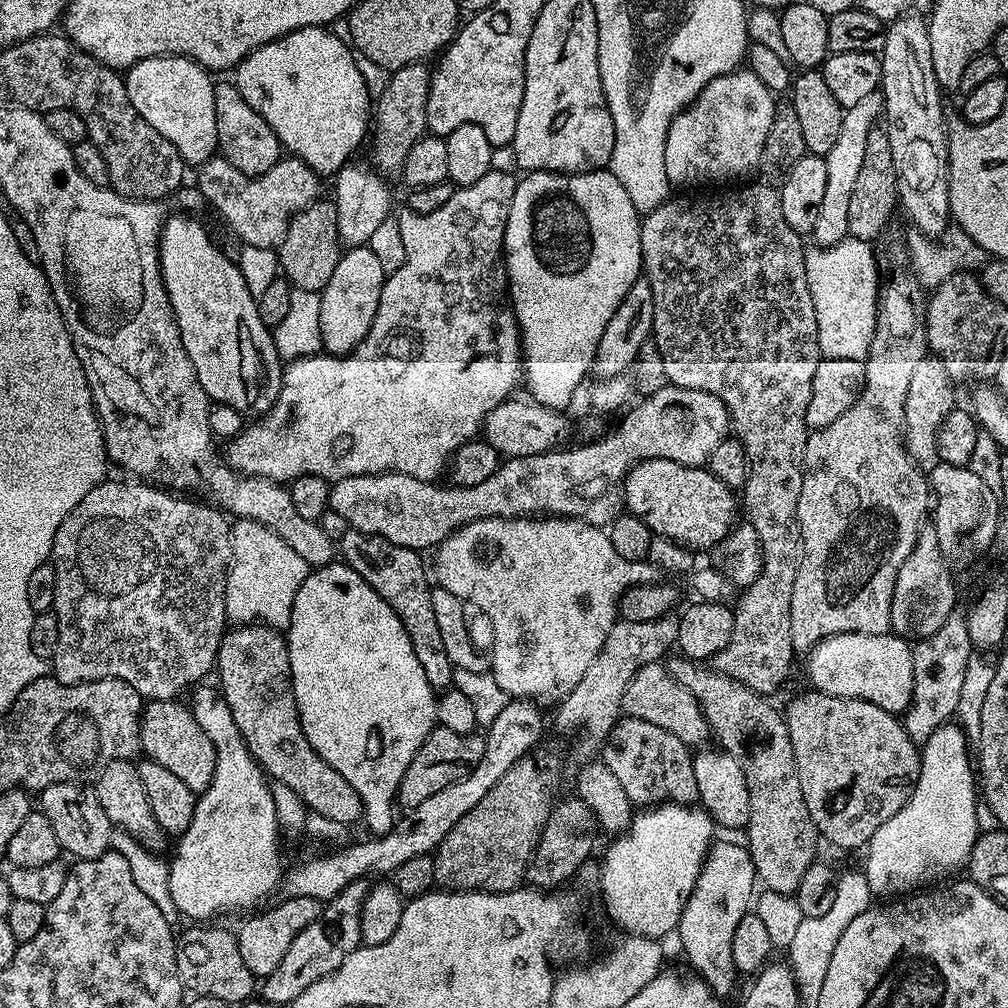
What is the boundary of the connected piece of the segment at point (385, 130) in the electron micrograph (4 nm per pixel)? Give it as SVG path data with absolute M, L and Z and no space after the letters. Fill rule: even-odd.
M427 63L407 64L395 69L388 80L388 85L374 100L374 140L371 163L375 171L385 178L399 177L404 171L406 154L410 154L414 142L418 142L428 132L426 122L426 102L432 81L432 72Z

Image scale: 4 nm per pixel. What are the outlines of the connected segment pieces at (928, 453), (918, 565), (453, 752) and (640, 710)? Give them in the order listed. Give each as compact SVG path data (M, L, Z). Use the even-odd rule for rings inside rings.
M926 354L918 362L913 377L910 378L910 391L904 403L904 444L908 453L921 472L931 474L936 465L941 463L938 450L938 434L952 409L957 407L954 381L946 374L946 366L938 357Z
M921 527L914 550L910 550L906 562L902 562L902 570L898 570L898 582L894 582L891 631L905 638L923 638L935 634L946 618L957 611L956 584L952 579L953 573L938 546L935 527Z
M447 726L433 728L426 742L422 742L418 754L414 754L410 766L406 766L406 774L402 778L398 793L399 803L404 803L405 809L417 808L422 802L426 802L426 798L430 798L430 794L461 780L483 758L484 741L485 737L480 734L455 732Z
M660 662L642 666L638 674L634 674L630 686L626 686L624 691L623 711L672 732L674 736L689 746L700 743L703 745L705 743L703 740L710 736L708 719L701 712L700 703L694 698L694 694L686 686L677 682L668 673L667 667Z

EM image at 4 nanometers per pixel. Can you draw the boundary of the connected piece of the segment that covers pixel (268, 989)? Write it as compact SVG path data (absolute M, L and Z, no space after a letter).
M367 879L355 880L350 882L350 886L343 888L334 899L327 901L321 907L318 918L314 918L314 922L310 922L310 926L306 926L306 930L302 930L298 938L294 938L294 942L290 942L286 954L282 954L282 962L274 966L269 976L263 977L261 984L264 985L261 988L259 985L258 988L259 999L274 1002L278 1006L290 1006L294 998L302 994L302 990L314 986L314 982L326 978L326 974L342 966L348 955L361 947L360 915L369 889Z

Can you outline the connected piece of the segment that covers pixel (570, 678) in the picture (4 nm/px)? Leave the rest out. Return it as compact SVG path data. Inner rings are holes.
M492 516L488 520L474 520L470 524L463 524L457 532L451 532L445 540L435 549L436 572L434 568L434 580L437 585L450 594L454 594L459 600L472 604L476 608L481 608L488 615L488 620L492 623L492 665L490 671L496 677L498 686L507 692L512 698L527 698L533 702L544 702L544 699L555 701L563 698L582 682L582 674L586 674L586 666L594 662L598 650L606 642L606 634L618 622L618 609L620 607L620 597L623 596L627 588L633 588L639 584L650 584L661 579L662 573L659 568L655 568L647 560L627 560L614 550L610 542L607 531L603 527L588 524L584 520L573 520L571 518L517 518L514 520L504 520L501 516Z

